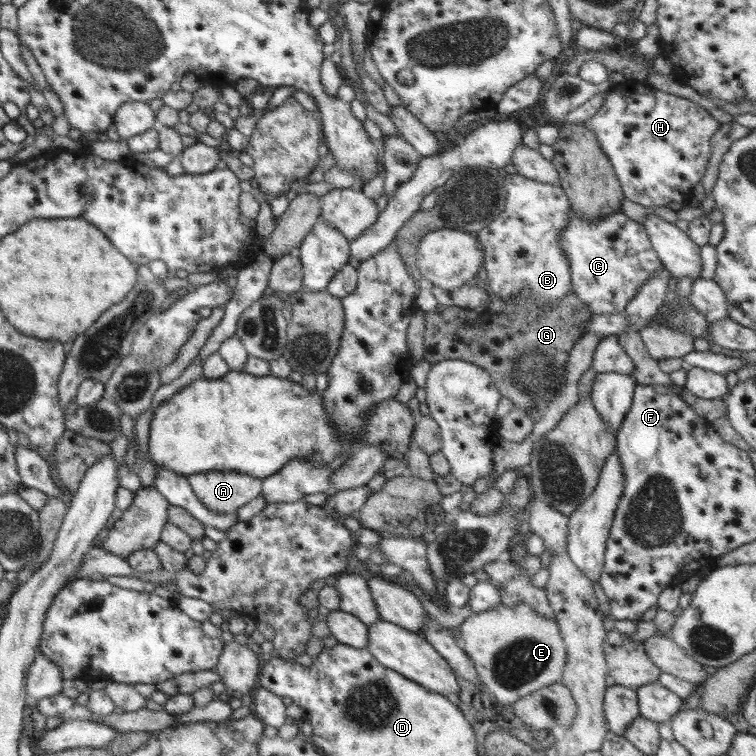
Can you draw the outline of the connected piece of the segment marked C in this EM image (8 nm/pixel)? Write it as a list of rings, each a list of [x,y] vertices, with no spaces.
[[[570,206],[569,223],[559,245],[570,262],[573,294],[578,295],[594,315],[624,312],[639,288],[664,268],[644,226],[630,220],[622,208],[606,219],[585,221]]]

